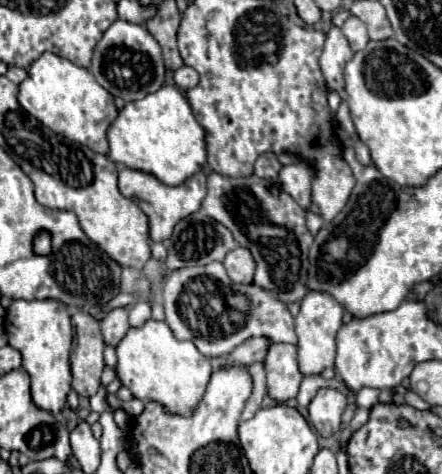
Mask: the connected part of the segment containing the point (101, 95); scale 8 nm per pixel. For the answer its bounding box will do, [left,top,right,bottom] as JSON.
[19,52,117,154]

